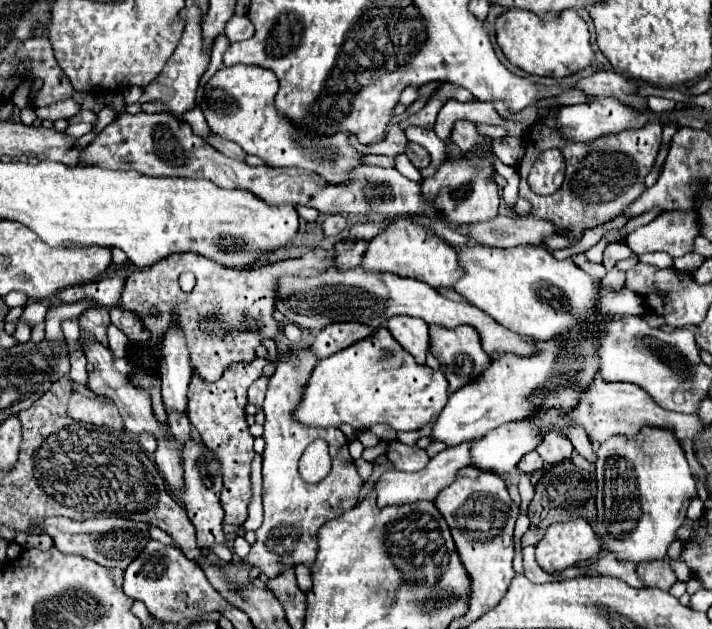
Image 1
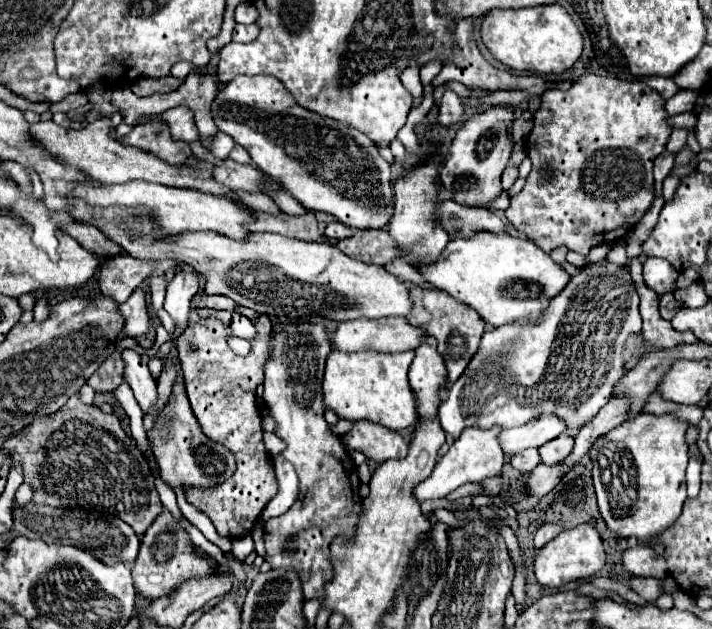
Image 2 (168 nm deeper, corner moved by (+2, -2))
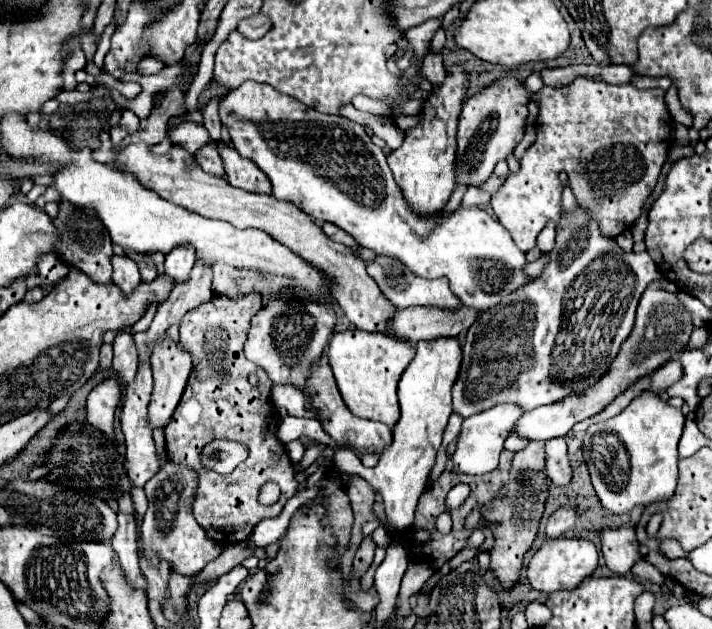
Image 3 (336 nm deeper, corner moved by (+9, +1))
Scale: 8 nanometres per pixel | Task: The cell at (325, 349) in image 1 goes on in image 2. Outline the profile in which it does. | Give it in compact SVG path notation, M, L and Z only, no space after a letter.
M406 317L388 319L356 319L340 323L332 345L340 351L360 351L374 347L376 351L408 351L416 349L428 333L416 325L410 325Z

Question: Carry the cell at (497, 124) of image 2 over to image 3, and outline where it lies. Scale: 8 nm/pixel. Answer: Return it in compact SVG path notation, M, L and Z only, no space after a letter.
M507 76L489 88L471 96L461 110L457 126L457 160L455 178L463 186L481 186L491 176L497 162L507 160L525 132L529 90L521 82Z

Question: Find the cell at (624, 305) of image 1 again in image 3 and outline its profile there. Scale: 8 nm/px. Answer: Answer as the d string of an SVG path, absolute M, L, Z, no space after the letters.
M569 186L563 188L563 210L565 216L561 220L561 232L557 232L557 244L551 250L551 262L545 272L533 282L505 296L495 310L477 316L477 320L467 330L467 342L463 342L463 362L453 384L455 414L469 418L477 412L507 402L527 410L529 404L523 402L523 394L541 396L537 398L539 402L533 402L533 406L541 406L563 400L563 396L573 392L585 392L593 388L601 376L605 376L613 356L617 356L621 344L627 340L629 332L633 332L635 308L643 290L661 278L657 264L647 252L625 254L613 238L601 236L597 222L577 206Z

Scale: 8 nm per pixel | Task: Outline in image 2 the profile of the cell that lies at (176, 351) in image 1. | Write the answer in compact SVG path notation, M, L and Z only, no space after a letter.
M178 269L174 279L168 283L164 309L176 321L178 329L188 327L188 313L190 301L198 291L198 273L194 269Z

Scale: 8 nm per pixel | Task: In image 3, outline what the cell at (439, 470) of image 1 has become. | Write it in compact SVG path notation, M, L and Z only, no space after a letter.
M499 404L493 406L485 412L479 412L475 416L469 416L463 420L461 426L461 434L457 438L457 448L451 454L451 462L453 462L453 472L455 474L487 474L491 470L497 468L499 464L499 454L503 450L503 442L509 436L515 420L523 414L521 408L517 408L515 404Z

